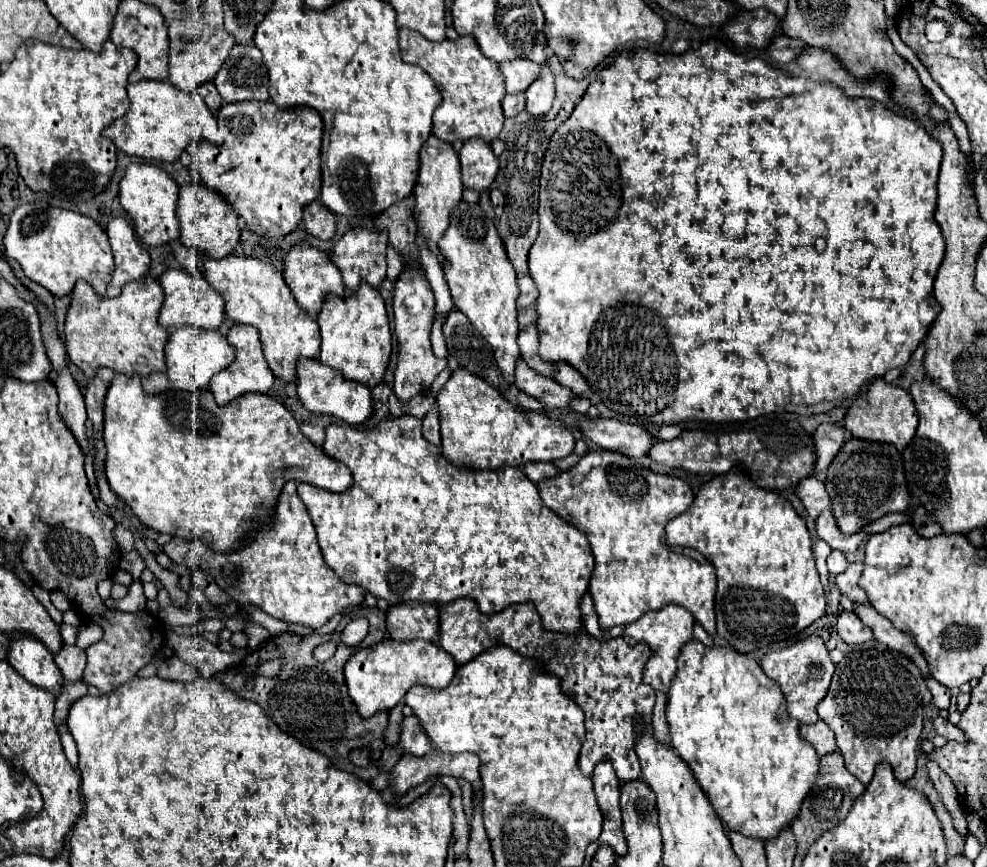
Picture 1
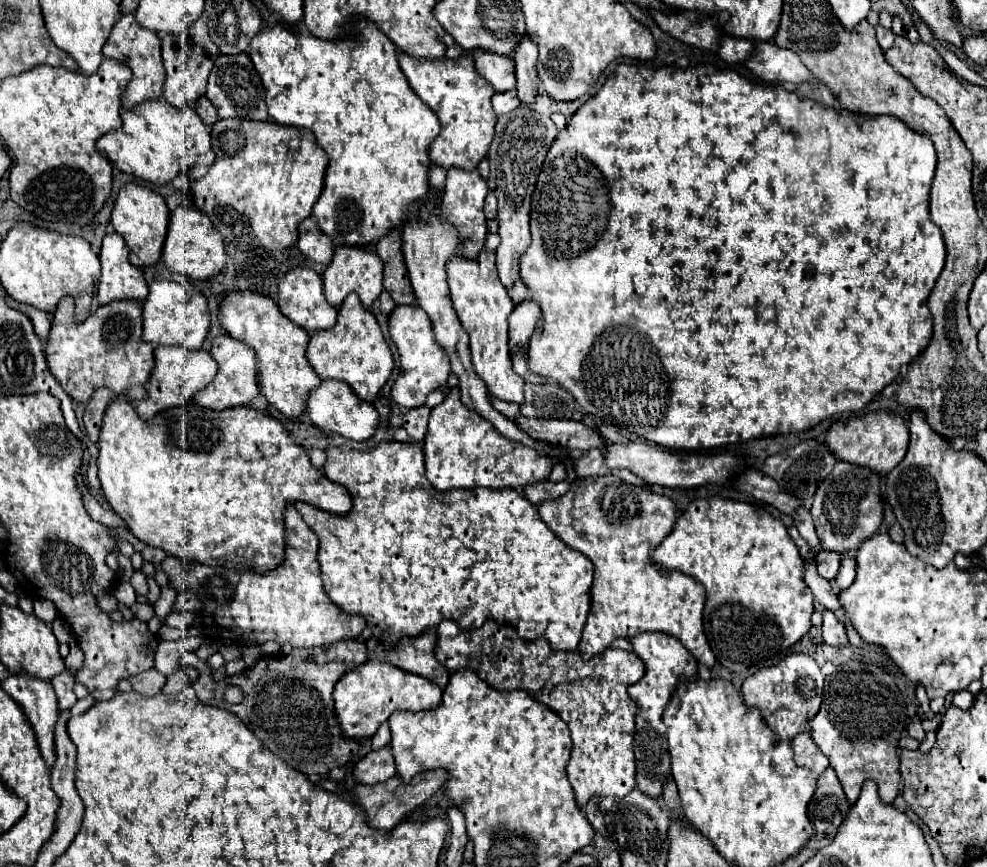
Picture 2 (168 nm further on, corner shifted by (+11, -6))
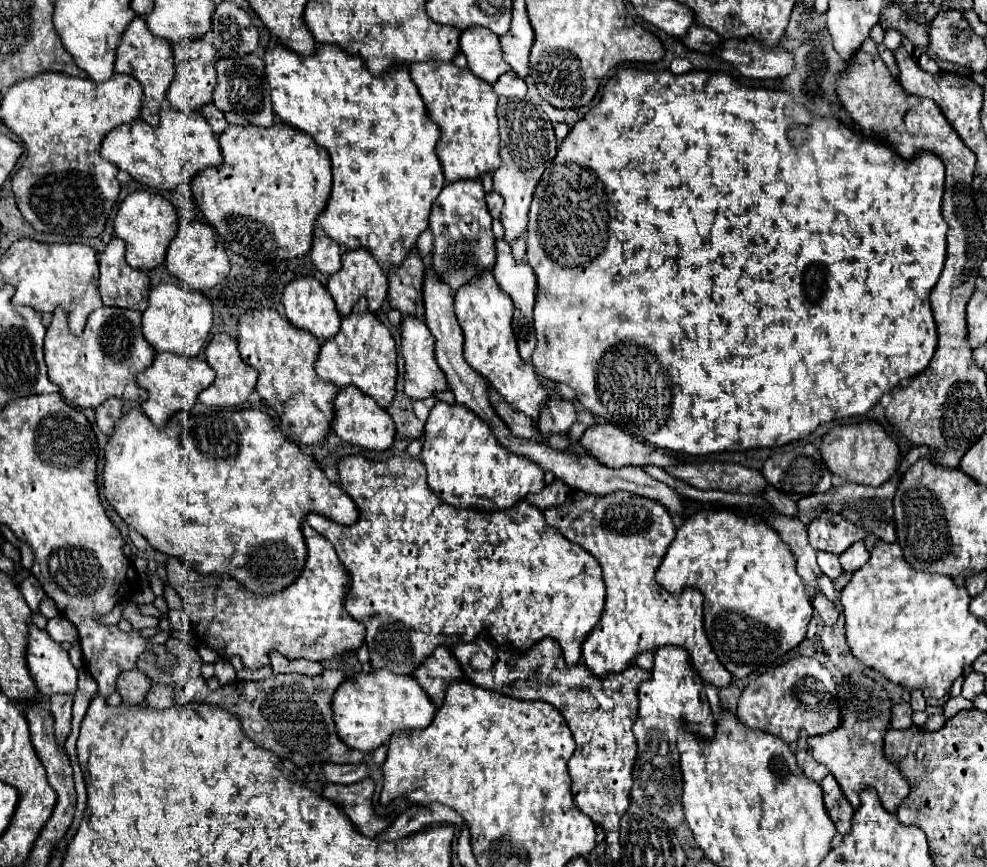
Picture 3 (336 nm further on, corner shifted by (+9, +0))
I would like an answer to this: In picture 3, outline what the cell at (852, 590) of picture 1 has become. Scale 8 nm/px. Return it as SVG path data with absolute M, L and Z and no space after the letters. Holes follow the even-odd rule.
M855 543L839 555L839 561L845 573L855 573L859 567L863 567L869 561L869 553L863 543Z

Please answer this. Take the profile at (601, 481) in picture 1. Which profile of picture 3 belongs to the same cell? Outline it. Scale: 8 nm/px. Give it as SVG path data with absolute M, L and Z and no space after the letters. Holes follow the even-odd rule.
M579 491L579 501L569 497L563 505L545 509L543 515L545 521L571 543L589 551L603 569L603 581L607 587L605 609L599 623L583 643L585 665L597 677L623 671L641 651L679 645L687 649L691 663L695 663L693 667L705 683L713 683L715 687L729 685L731 673L727 673L715 657L703 629L703 595L699 595L697 589L683 589L683 593L673 595L655 581L655 569L659 567L669 543L675 539L673 517L665 505L623 491L603 497Z

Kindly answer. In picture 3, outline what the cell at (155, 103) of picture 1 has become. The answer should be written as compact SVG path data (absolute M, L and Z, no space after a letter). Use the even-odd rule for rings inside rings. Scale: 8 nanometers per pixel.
M167 107L161 109L159 117L161 121L157 127L151 127L143 119L115 127L105 135L101 143L101 155L119 169L127 171L135 181L155 189L175 189L205 167L219 165L223 161L215 133L211 133L211 127L199 111L185 113Z

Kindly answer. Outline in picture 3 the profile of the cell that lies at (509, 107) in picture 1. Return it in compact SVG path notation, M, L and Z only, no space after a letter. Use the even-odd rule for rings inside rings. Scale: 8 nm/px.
M513 71L505 73L503 77L499 77L499 81L493 85L495 93L499 97L515 97L515 99L525 99L527 95L527 85L523 79L519 79Z

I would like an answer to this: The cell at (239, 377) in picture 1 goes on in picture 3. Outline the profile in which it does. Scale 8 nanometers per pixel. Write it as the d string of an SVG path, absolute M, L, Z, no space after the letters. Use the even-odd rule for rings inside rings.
M227 333L215 335L205 349L205 359L211 365L211 369L217 373L217 379L213 381L211 387L207 387L199 393L199 401L203 405L213 405L213 407L237 407L237 405L245 403L247 397L255 391L257 373L255 373L255 369L251 369L251 365L247 365L241 359L241 355L237 351L237 341Z

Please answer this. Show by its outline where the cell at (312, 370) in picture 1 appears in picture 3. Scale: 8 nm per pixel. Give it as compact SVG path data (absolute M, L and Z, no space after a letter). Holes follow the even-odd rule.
M349 385L347 389L339 389L335 401L333 401L333 421L331 421L331 429L347 443L351 445L359 445L363 449L369 451L385 451L391 447L393 443L393 435L395 435L395 425L391 415L375 405L375 401L371 397L363 397L363 393L359 393L359 389L355 389L353 385Z

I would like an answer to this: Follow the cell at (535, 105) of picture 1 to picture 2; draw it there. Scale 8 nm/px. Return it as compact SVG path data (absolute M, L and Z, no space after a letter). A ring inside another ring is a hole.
M523 33L519 45L515 47L511 59L515 61L515 77L517 77L517 95L521 103L531 103L537 95L537 45L531 41L527 33Z

